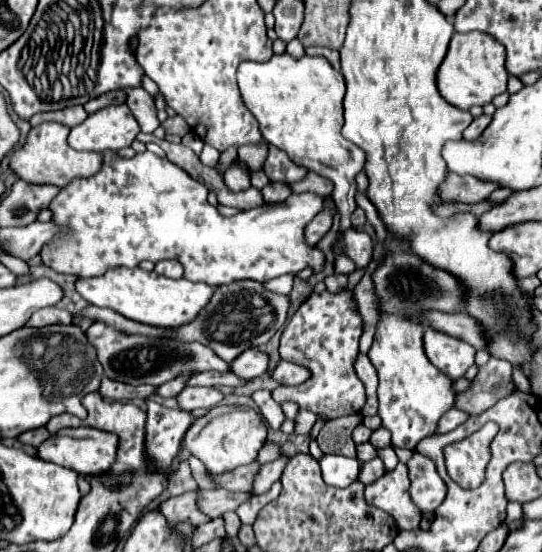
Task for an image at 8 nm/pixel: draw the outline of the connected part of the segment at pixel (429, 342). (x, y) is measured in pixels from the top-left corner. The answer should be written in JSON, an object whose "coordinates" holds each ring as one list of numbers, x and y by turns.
{"coordinates":[[432,328,424,332,424,350,428,360,452,380,464,376,464,372,474,364,476,354,476,348,464,340,446,336]]}

